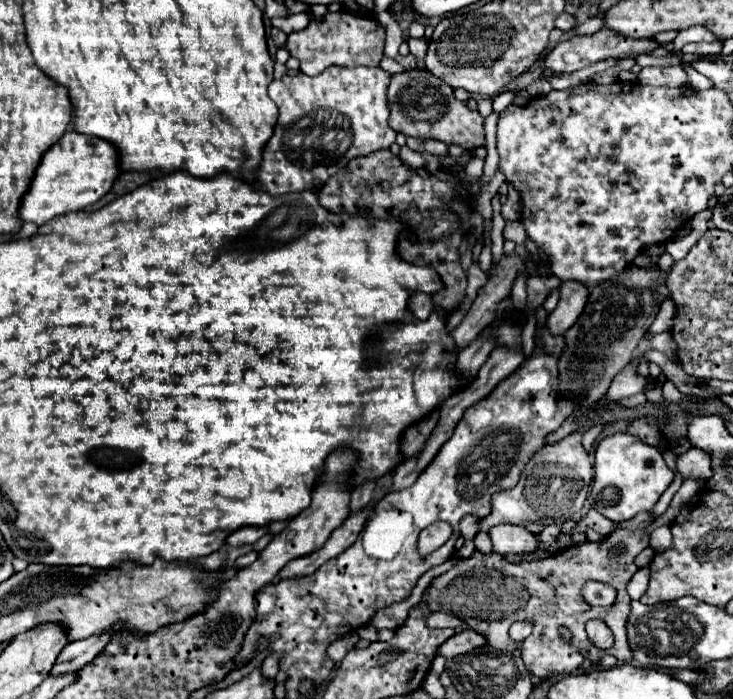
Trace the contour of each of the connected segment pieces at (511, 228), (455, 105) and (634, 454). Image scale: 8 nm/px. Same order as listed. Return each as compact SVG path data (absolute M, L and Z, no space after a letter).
M507 220L503 234L505 234L507 240L513 240L513 242L517 242L517 244L523 244L523 242L525 242L525 228L523 228L521 222L511 222L511 220Z
M409 70L401 74L393 74L389 90L389 126L395 132L401 132L405 136L421 138L421 140L441 140L445 144L461 146L463 150L473 152L479 146L485 146L485 128L483 128L483 116L479 110L471 110L465 102L455 98L455 92L447 82L441 78L435 78L427 70Z
M627 432L607 436L599 442L595 452L595 478L591 490L593 508L619 524L639 512L649 512L661 494L669 488L673 478L673 470L665 464L663 454L657 448Z

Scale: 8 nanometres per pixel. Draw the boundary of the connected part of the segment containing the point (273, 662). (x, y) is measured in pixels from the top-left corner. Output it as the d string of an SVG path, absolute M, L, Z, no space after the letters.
M281 654L269 656L269 658L263 662L263 666L261 666L263 674L265 674L267 678L275 678L275 674L279 672L279 662L281 662Z

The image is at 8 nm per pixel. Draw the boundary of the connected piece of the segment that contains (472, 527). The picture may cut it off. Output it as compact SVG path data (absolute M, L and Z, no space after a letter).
M465 516L465 518L461 520L461 536L463 536L465 540L473 540L477 532L479 532L477 518L475 518L475 516Z

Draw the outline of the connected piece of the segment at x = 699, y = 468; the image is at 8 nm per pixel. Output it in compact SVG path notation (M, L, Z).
M689 448L685 454L677 458L677 472L681 474L683 480L693 478L693 480L703 480L707 482L711 478L711 458L705 450L699 448Z

